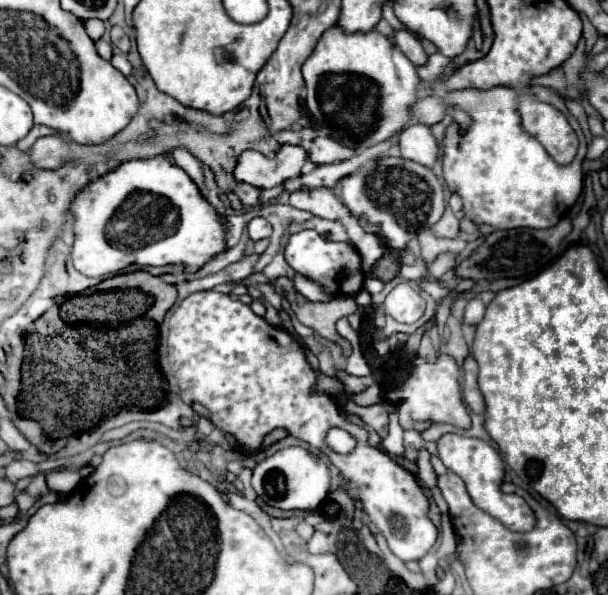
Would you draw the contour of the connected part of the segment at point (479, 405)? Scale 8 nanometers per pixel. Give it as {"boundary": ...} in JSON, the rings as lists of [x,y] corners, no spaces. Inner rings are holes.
{"boundary":[[[467,357],[465,359],[465,365],[463,365],[463,397],[467,401],[467,405],[475,411],[475,413],[485,413],[485,401],[483,401],[483,395],[477,387],[477,361],[473,357]]]}

